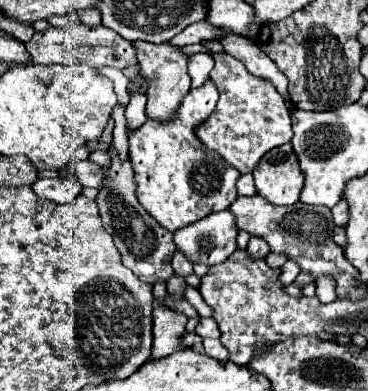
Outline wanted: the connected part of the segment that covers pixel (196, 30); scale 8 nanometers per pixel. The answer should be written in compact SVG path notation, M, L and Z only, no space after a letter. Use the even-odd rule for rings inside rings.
M196 22L196 24L190 24L186 26L180 34L176 34L170 44L176 46L176 48L182 48L186 44L196 44L196 42L202 42L202 40L216 40L218 36L224 36L228 32L224 32L222 28L216 28L216 26L210 26L204 22Z

